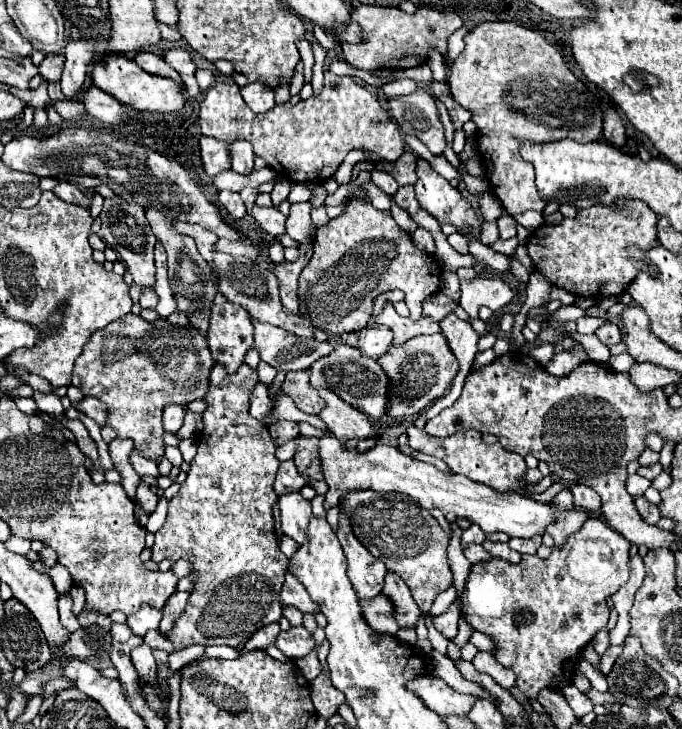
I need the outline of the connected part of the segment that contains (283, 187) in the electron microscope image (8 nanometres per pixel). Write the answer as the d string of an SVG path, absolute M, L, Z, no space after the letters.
M286 178L278 180L278 182L274 184L272 192L270 192L270 196L272 196L272 204L274 204L274 206L278 206L282 200L286 200L288 192L290 192L290 182L288 182Z

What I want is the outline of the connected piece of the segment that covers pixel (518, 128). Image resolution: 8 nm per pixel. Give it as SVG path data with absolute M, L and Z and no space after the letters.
M484 22L464 36L466 48L450 66L450 90L454 100L472 112L472 120L482 136L482 160L486 178L492 184L496 198L510 216L526 210L544 210L546 202L538 196L534 186L534 168L518 154L518 140L552 142L572 138L576 142L594 142L602 138L602 108L598 98L580 82L564 64L560 52L548 44L538 32L516 22Z

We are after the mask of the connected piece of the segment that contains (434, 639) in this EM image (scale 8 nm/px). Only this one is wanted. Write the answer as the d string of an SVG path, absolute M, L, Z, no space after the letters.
M426 618L426 627L428 629L428 637L432 644L433 649L437 650L442 654L446 654L450 640L446 639L442 635L442 633L435 629L431 618Z

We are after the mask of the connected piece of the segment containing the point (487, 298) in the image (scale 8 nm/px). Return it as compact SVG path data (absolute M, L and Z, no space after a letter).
M474 276L472 280L462 280L460 292L460 306L470 318L478 318L478 310L482 306L488 306L492 312L496 312L512 300L510 286L498 278Z

